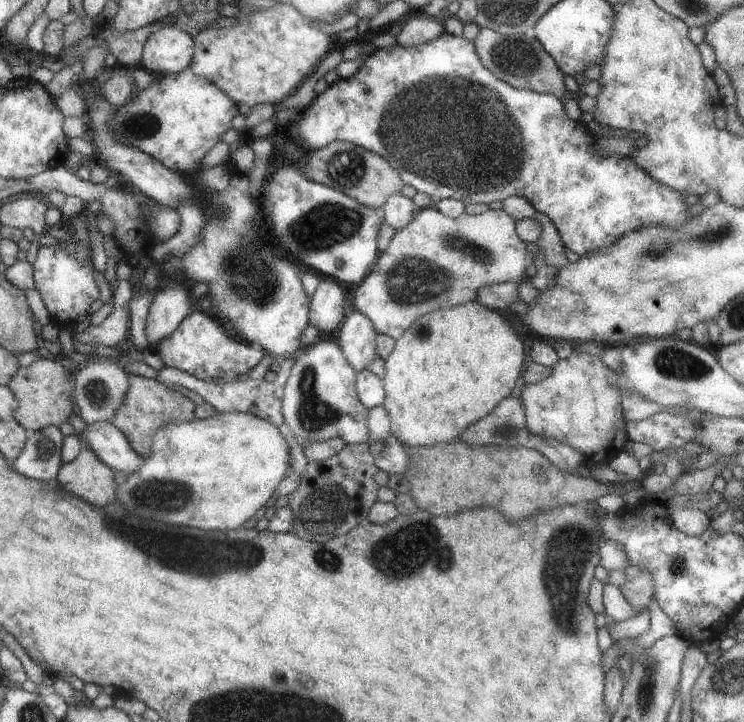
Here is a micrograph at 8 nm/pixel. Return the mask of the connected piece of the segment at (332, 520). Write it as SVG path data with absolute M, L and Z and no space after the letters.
M369 442L345 443L339 452L322 461L307 461L305 468L299 474L297 488L288 494L289 500L285 505L292 512L292 521L297 524L299 518L303 524L303 536L299 536L300 539L322 543L328 538L345 534L350 528L366 520L369 507L376 501L376 490L378 489L372 478L377 470L372 464L374 458L369 454L368 448Z

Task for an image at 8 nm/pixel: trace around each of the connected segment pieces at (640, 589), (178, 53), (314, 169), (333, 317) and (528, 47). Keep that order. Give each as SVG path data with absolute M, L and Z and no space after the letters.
M629 565L624 568L624 585L620 590L623 598L640 613L647 607L652 598L652 578L647 569L637 565Z
M175 24L165 25L147 37L140 65L153 76L173 75L189 66L193 51L191 35Z
M333 141L308 154L302 173L316 183L334 188L346 194L359 204L378 209L389 195L400 192L403 183L399 172L389 166L389 163L378 154L347 141Z
M321 277L311 298L308 299L308 322L318 330L320 336L335 331L342 323L344 319L343 300L343 292L337 286L337 281Z
M480 28L471 42L481 64L495 78L510 84L513 88L547 93L559 100L563 99L568 93L563 84L563 74L557 68L555 61L532 35L523 34L510 37L496 33L491 29Z

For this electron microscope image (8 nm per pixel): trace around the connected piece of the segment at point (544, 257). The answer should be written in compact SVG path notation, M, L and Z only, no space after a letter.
M537 212L536 215L533 215L533 218L539 222L542 230L535 242L538 262L556 269L561 268L568 261L565 258L565 253L563 253L564 244L559 238L554 224L543 213Z

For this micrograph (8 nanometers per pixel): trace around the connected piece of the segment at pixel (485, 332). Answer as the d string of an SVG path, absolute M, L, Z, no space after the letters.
M475 300L419 317L394 340L389 356L384 358L384 397L380 405L389 417L390 433L408 447L430 447L458 439L467 432L466 426L489 414L501 399L515 392L513 386L523 358L523 347L513 327L497 311Z

